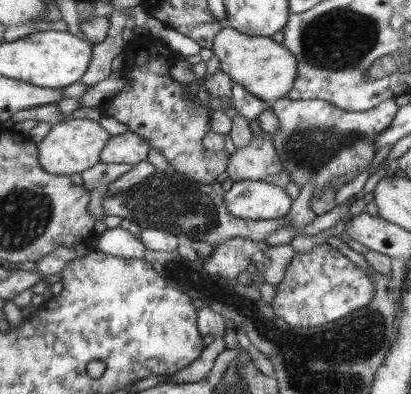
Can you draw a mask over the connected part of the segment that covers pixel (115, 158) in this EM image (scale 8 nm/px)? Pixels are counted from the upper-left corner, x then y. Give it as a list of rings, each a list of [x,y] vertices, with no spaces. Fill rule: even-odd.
[[[127,131],[111,138],[110,148],[102,152],[105,164],[130,164],[132,166],[146,162],[148,143],[140,136]]]

